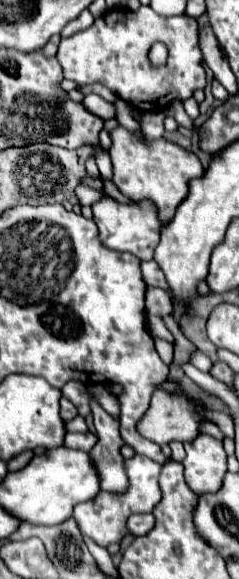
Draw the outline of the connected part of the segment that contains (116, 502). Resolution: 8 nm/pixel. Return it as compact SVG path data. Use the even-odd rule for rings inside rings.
M136 455L126 461L126 469L130 469L130 489L124 495L112 495L106 491L100 491L92 503L80 503L74 507L74 519L84 535L94 539L100 547L108 547L110 543L120 543L126 531L126 519L132 513L148 513L154 509L154 505L162 499L159 486L159 474L162 465L144 457Z

